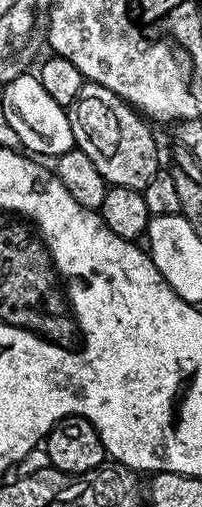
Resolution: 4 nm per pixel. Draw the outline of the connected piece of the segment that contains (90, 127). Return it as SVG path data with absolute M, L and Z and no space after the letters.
M87 83L67 112L74 146L95 163L106 183L140 190L151 183L159 168L157 141L149 130L150 122L129 102L107 87Z

